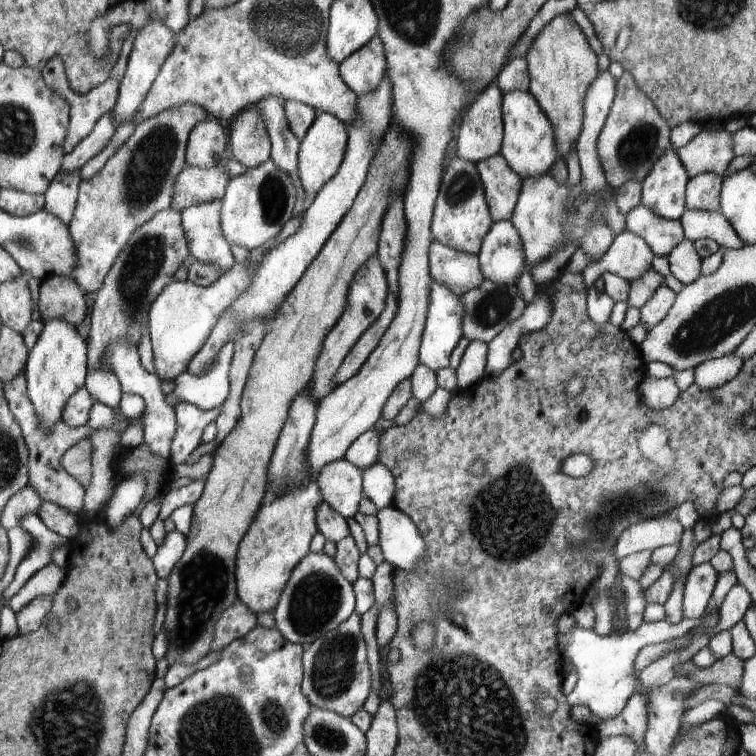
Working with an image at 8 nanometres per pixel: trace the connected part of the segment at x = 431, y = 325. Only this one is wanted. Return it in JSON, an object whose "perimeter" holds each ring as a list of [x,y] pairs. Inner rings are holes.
{"perimeter":[[[436,280],[430,282],[430,304],[426,315],[426,328],[422,333],[419,350],[419,362],[432,371],[450,368],[451,354],[454,352],[459,339],[462,338],[462,314],[464,304],[448,286],[438,284]]]}

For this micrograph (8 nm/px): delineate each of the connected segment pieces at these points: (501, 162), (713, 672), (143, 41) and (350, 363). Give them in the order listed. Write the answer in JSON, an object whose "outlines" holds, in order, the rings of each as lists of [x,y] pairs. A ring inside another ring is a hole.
{"outlines":[[[[501,154],[482,160],[475,166],[492,220],[509,221],[518,202],[522,178],[508,166]]],[[[733,652],[716,660],[712,666],[708,667],[696,666],[696,664],[692,664],[691,660],[682,662],[674,668],[674,672],[676,672],[675,676],[692,678],[700,685],[720,684],[720,686],[734,688],[737,693],[742,692],[740,688],[742,688],[742,676],[744,676],[744,661]]],[[[152,18],[144,28],[138,28],[133,40],[132,52],[128,57],[125,75],[120,83],[116,106],[111,110],[111,114],[114,114],[116,127],[120,124],[126,124],[126,122],[132,122],[132,118],[136,116],[138,108],[144,102],[152,83],[158,78],[160,68],[172,52],[175,44],[176,39],[174,39],[172,30],[164,22],[160,22],[158,18]]],[[[388,290],[386,296],[386,306],[382,310],[382,314],[378,316],[376,322],[371,328],[366,330],[358,339],[358,342],[352,347],[348,356],[344,358],[344,362],[340,365],[336,372],[336,387],[352,378],[362,368],[366,359],[372,354],[372,350],[378,346],[380,338],[384,336],[384,332],[388,330],[388,326],[392,324],[392,318],[396,316],[397,300],[396,294],[392,294]]]]}

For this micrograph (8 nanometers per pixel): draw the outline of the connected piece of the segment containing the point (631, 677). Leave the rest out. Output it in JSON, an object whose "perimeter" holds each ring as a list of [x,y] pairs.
{"perimeter":[[[734,571],[719,574],[719,578],[714,586],[712,596],[700,618],[692,620],[684,618],[682,622],[671,623],[666,620],[655,623],[642,623],[638,630],[614,634],[614,636],[598,636],[595,630],[584,630],[583,628],[574,628],[568,634],[556,634],[556,644],[565,661],[570,661],[578,674],[578,682],[570,694],[566,695],[566,700],[570,706],[584,705],[602,722],[618,716],[624,708],[626,702],[630,700],[632,694],[640,690],[641,684],[636,674],[634,674],[634,662],[638,652],[644,646],[660,644],[678,637],[683,637],[687,632],[694,630],[706,614],[718,612],[724,597],[734,585],[737,584],[737,578]]]}

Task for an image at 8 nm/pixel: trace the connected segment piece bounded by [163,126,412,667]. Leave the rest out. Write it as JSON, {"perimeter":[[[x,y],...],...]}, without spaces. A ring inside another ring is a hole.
{"perimeter":[[[389,126],[383,134],[380,146],[370,161],[366,180],[356,195],[354,204],[348,214],[342,218],[340,226],[332,232],[326,244],[316,256],[314,262],[304,271],[302,278],[296,283],[292,292],[280,304],[280,310],[274,318],[269,330],[256,351],[252,361],[249,376],[240,398],[241,414],[236,428],[220,442],[220,446],[213,452],[212,470],[203,482],[205,487],[200,500],[193,507],[192,522],[186,536],[186,550],[176,562],[174,570],[168,573],[167,610],[164,628],[168,635],[167,652],[164,658],[168,666],[198,664],[212,648],[214,640],[214,626],[218,618],[228,610],[236,600],[237,588],[235,568],[238,547],[250,525],[254,522],[261,505],[266,501],[266,474],[268,462],[278,442],[282,427],[288,420],[290,406],[294,398],[309,387],[316,366],[316,358],[322,350],[322,344],[329,330],[336,326],[341,314],[347,305],[348,291],[356,270],[378,252],[380,240],[380,226],[390,202],[390,196],[404,195],[408,186],[408,154],[412,154],[412,146],[408,146],[410,138],[401,137],[396,126]]]}

